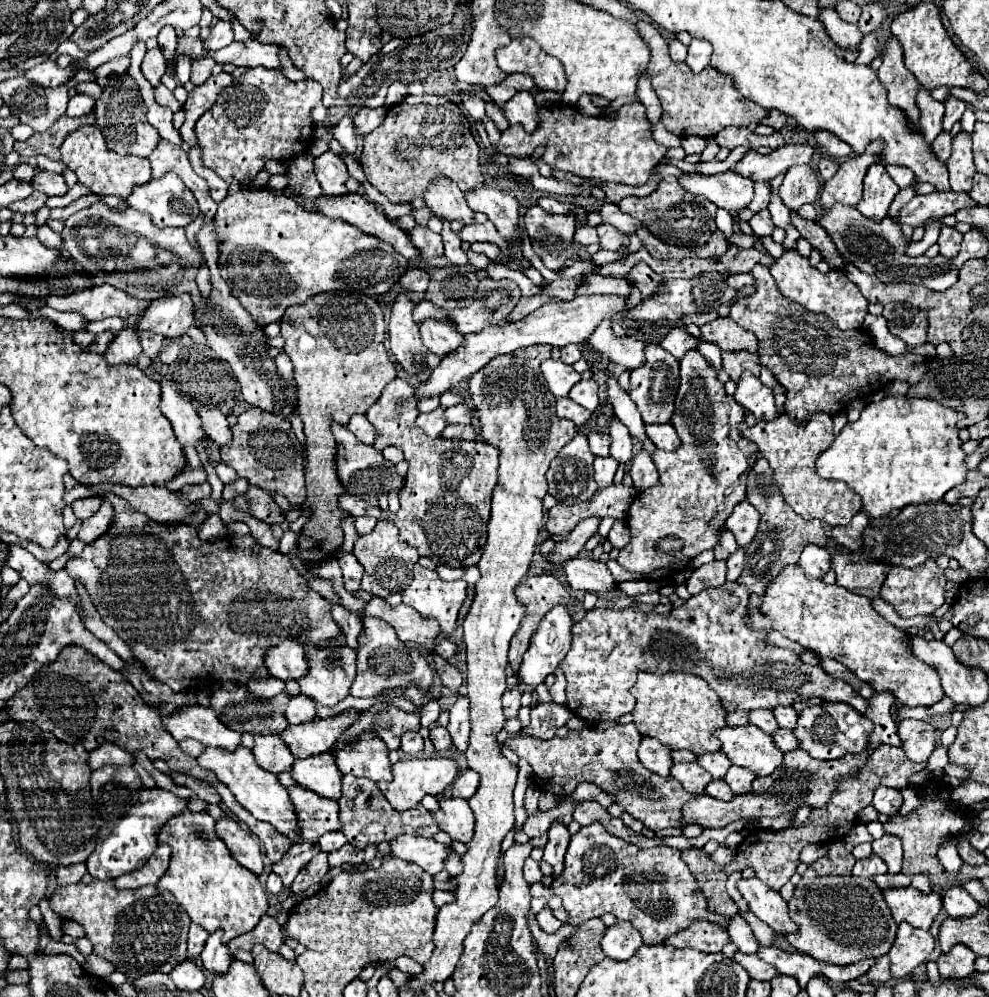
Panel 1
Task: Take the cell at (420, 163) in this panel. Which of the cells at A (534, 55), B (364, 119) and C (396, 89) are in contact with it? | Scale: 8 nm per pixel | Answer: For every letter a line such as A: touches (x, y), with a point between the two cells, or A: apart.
A: apart
B: touches (379, 124)
C: touches (397, 103)

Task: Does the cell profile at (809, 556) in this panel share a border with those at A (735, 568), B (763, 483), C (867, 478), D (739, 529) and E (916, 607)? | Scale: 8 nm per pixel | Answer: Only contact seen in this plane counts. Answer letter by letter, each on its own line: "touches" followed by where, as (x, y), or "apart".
A: apart
B: touches (808, 545)
C: apart
D: apart
E: apart

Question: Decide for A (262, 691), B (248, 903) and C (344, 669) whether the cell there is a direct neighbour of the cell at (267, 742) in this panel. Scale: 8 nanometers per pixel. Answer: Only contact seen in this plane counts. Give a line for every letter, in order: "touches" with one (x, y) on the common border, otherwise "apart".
A: apart
B: apart
C: apart

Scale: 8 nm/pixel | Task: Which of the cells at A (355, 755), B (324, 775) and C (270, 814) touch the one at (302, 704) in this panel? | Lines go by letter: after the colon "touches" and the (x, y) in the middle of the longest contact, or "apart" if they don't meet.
A: apart
B: apart
C: apart

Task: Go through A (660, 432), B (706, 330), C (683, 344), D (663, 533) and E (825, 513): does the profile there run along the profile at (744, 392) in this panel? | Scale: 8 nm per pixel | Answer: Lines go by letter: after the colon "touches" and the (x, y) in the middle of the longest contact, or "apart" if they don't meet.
A: apart
B: apart
C: apart
D: touches (738, 403)
E: touches (769, 420)

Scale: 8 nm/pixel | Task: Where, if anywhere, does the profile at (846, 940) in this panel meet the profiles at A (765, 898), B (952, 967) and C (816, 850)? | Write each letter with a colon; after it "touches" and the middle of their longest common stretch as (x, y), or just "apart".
A: touches (791, 919)
B: apart
C: touches (820, 857)

